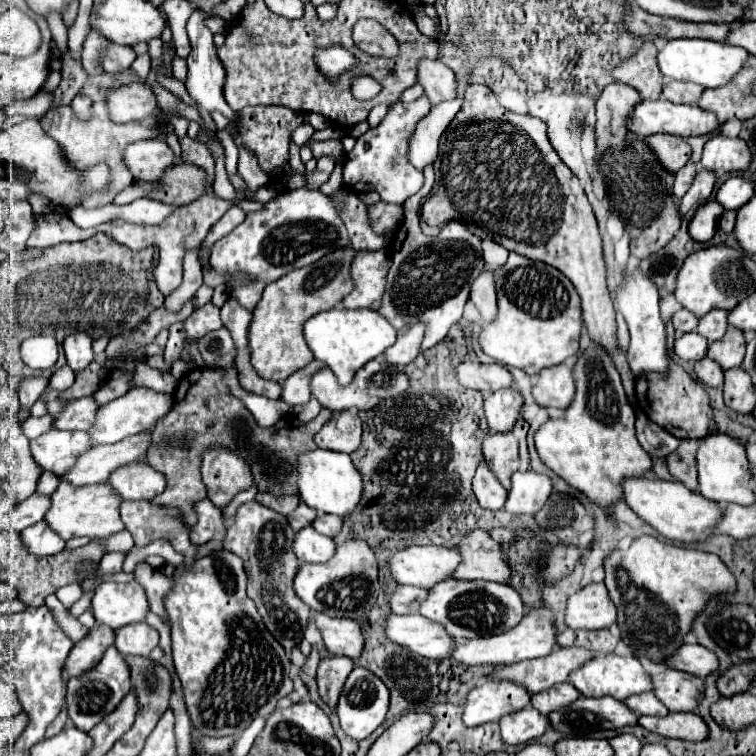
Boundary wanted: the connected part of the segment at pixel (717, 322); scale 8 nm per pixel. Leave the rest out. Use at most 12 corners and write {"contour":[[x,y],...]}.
{"contour":[[711,310],[699,318],[697,332],[709,342],[727,330],[727,312]]}

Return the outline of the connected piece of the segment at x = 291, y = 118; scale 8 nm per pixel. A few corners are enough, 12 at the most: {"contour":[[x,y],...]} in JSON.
{"contour":[[245,106],[237,134],[265,172],[289,162],[301,114]]}

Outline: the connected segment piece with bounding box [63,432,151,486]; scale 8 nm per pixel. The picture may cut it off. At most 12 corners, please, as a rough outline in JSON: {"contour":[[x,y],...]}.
{"contour":[[151,432],[85,452],[63,478],[75,486],[107,482],[151,448]]}

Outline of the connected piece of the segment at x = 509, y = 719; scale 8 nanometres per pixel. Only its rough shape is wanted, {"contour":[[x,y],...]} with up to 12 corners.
{"contour":[[533,706],[503,716],[507,744],[525,744],[551,728]]}

